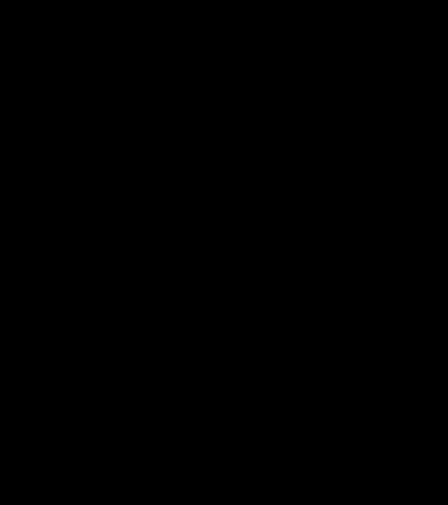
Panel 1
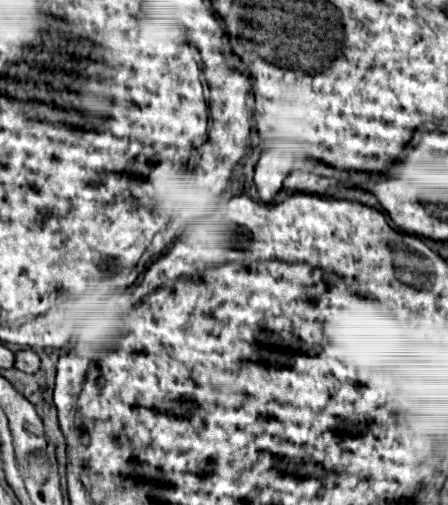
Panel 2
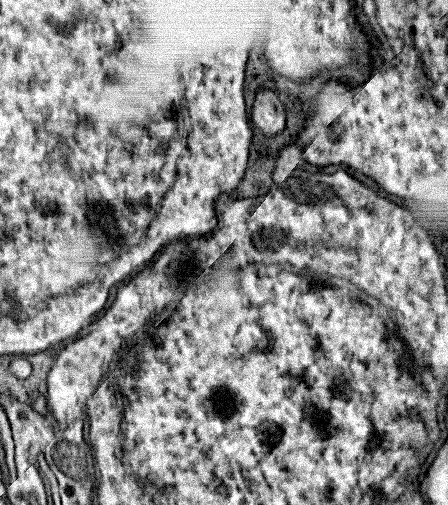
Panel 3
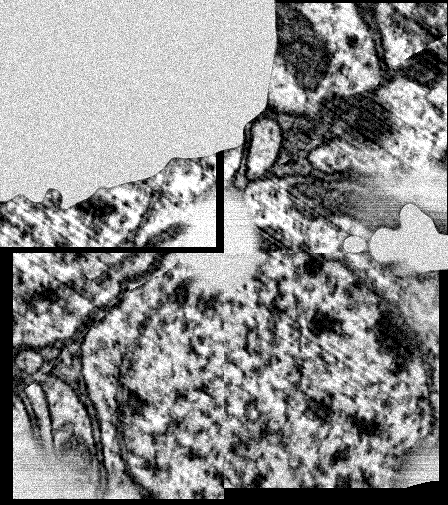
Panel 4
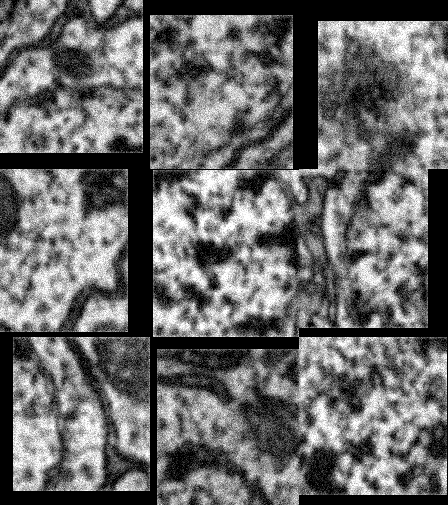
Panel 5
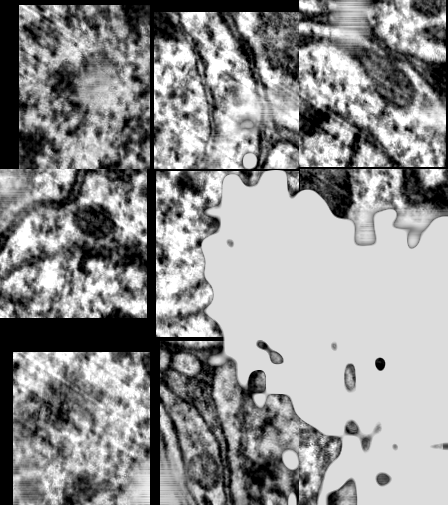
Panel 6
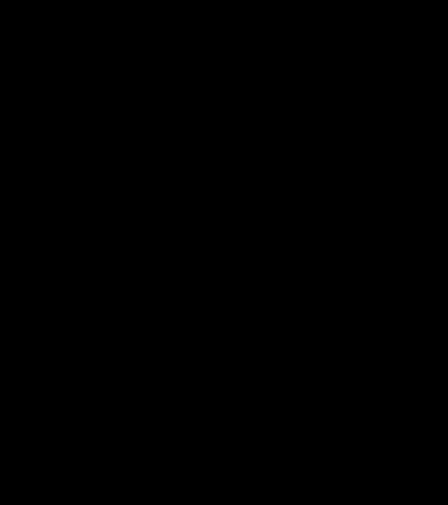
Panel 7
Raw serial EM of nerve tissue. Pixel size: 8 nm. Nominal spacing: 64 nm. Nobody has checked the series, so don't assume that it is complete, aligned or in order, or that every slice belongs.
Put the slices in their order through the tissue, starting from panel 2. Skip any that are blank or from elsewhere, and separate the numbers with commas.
2, 5, 6, 4, 3

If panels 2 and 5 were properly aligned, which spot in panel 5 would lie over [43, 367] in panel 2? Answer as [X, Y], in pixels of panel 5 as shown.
[311, 198]

